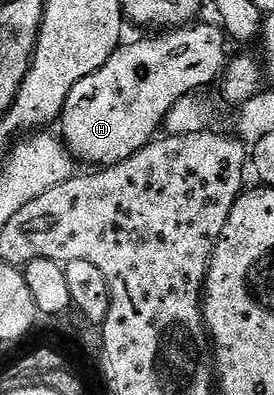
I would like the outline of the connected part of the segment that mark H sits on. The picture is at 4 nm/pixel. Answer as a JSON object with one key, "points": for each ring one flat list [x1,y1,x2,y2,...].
{"points":[[201,22,156,34,159,35,156,39,124,42,113,53,113,57,109,57,109,61,105,61,105,65,97,69,97,73,89,73,89,77,81,77,81,81,73,85,63,106,61,135,67,150,80,164,92,163,90,166,95,169,116,167,121,161,133,157,133,153,140,151,160,134,167,114,173,109,173,105,177,105,177,101,194,96,199,93,195,91,209,86,210,83,220,82,229,62,229,36,218,22]]}

